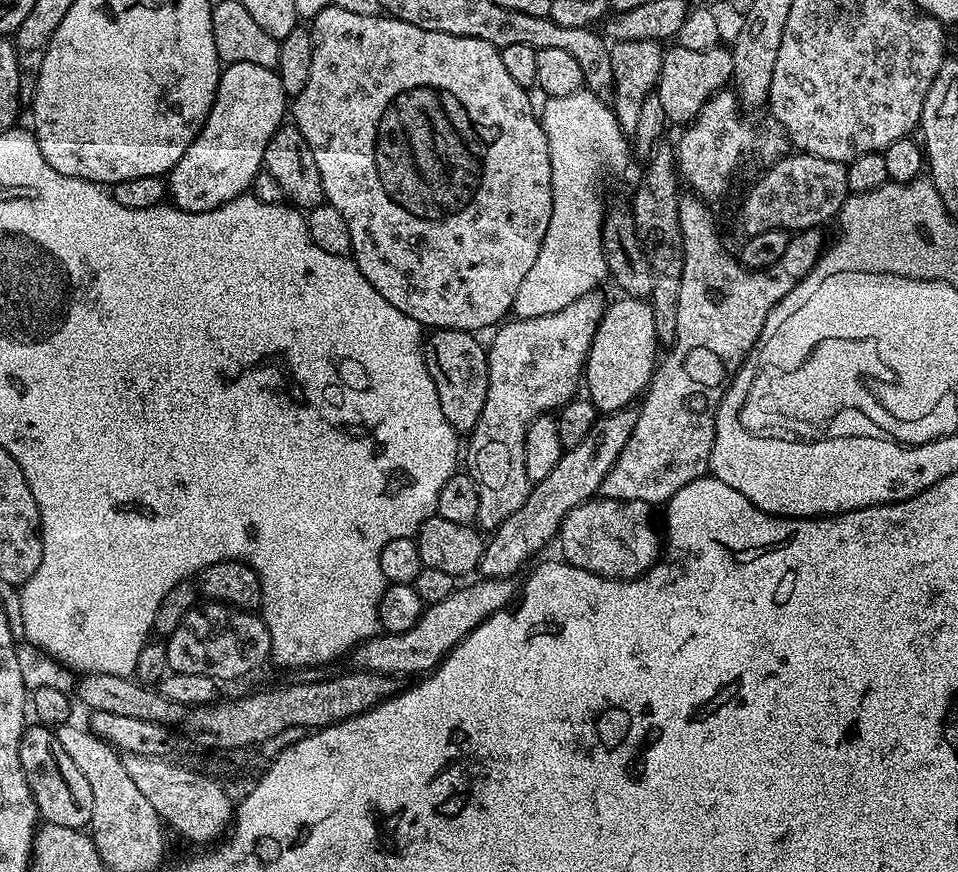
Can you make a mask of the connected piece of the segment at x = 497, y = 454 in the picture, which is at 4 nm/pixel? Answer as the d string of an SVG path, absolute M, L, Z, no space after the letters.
M599 291L588 292L582 298L572 302L570 306L562 306L562 310L557 312L531 316L525 320L509 319L491 333L493 334L492 348L490 344L487 349L486 406L482 406L482 414L478 414L478 422L466 440L466 460L468 456L466 471L478 484L476 524L481 529L496 529L502 522L506 522L506 518L510 518L510 514L514 514L514 510L518 510L518 506L522 506L522 502L526 502L530 487L524 465L526 430L534 418L555 413L577 395L576 387L579 389L582 384L584 363L588 357L590 342L594 342L596 327L600 325L600 319L606 307L606 300L603 300L600 295Z

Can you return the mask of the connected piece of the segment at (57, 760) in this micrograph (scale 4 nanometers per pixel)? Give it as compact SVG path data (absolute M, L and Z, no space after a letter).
M39 722L33 725L33 728L31 725L24 729L20 743L20 757L39 819L58 826L87 829L92 823L94 790L90 790L90 782L86 782L86 774L82 774L82 770L74 766L70 754L62 750L62 742L58 742L56 733L51 727Z

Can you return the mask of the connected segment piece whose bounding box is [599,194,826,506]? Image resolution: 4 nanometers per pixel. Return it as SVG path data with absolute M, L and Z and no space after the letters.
M684 194L681 195L678 202L678 222L682 226L682 246L684 247L684 265L682 266L682 286L678 289L678 326L676 327L676 343L667 349L668 357L659 361L658 367L652 374L652 380L648 383L647 389L642 397L642 403L639 405L636 413L636 421L634 422L634 434L630 434L630 442L626 442L626 450L622 450L622 454L618 454L618 462L614 462L614 466L610 470L610 474L606 474L606 478L602 482L599 495L606 500L637 500L638 502L646 502L653 506L663 505L671 496L678 494L678 490L682 490L682 486L686 486L690 482L694 482L698 478L709 475L708 463L710 462L710 450L714 450L714 434L716 433L716 408L722 402L722 398L726 394L726 390L730 386L730 382L734 378L734 374L738 374L738 370L744 365L745 360L753 355L754 349L760 343L760 335L769 317L770 310L774 310L774 306L778 306L778 302L782 302L782 298L786 298L786 294L790 294L790 290L797 286L798 282L802 282L802 278L806 278L812 273L812 267L820 260L820 254L826 247L826 239L824 240L823 231L820 228L805 228L793 235L788 241L786 250L778 258L778 262L774 262L774 266L766 266L765 268L745 268L735 255L732 256L724 249L724 244L720 241L720 236L716 233L716 228L712 225L712 212L708 208L699 195Z

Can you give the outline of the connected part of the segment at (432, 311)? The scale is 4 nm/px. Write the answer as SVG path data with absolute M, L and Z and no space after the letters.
M335 6L322 10L314 17L310 21L310 31L314 42L310 82L306 82L306 90L302 90L302 94L291 101L290 116L314 154L314 162L322 178L325 201L332 204L334 210L346 218L346 226L350 226L350 256L356 261L358 270L366 282L370 282L370 286L374 286L374 290L378 290L378 294L390 302L390 306L398 306L402 314L414 318L425 329L457 328L476 334L479 328L491 329L499 325L512 312L518 286L522 286L530 266L534 266L534 258L538 258L538 250L542 250L546 226L550 226L552 213L548 139L539 115L534 108L532 112L529 89L518 86L518 82L512 80L502 63L500 49L490 42L482 42L482 38L422 30L395 16L350 14L350 10Z

